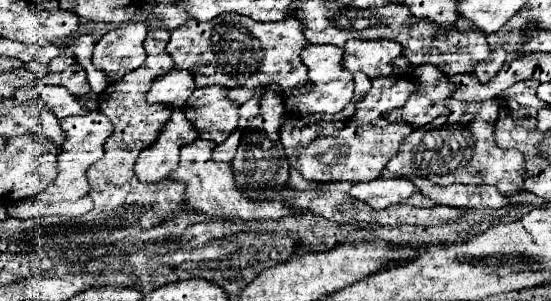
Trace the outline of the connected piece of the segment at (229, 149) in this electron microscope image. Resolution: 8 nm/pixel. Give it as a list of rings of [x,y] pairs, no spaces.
[[[239,129],[233,131],[221,145],[217,145],[213,149],[213,159],[215,161],[225,161],[225,163],[231,163],[231,159],[235,157],[235,149],[239,145]]]

